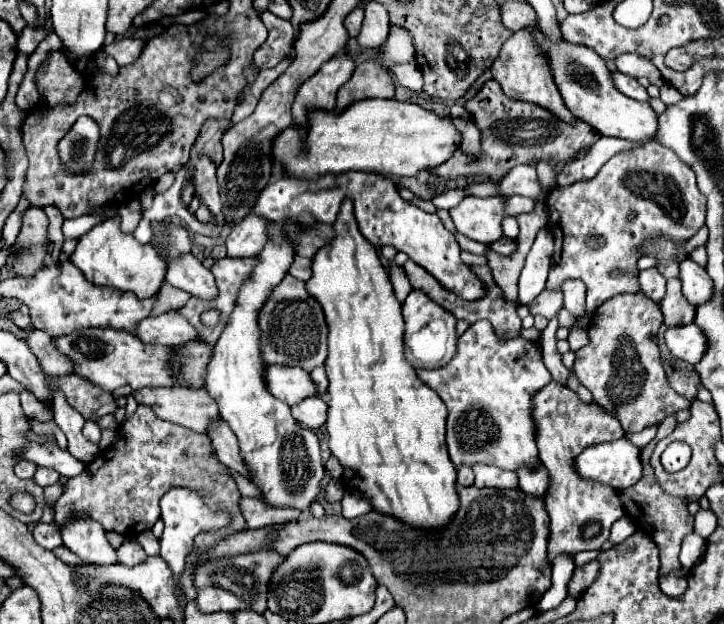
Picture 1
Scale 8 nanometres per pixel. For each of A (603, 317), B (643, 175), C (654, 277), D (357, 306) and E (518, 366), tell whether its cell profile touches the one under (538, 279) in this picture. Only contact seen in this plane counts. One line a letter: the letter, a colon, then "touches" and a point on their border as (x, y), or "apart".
A: apart
B: touches (550, 265)
C: apart
D: apart
E: apart

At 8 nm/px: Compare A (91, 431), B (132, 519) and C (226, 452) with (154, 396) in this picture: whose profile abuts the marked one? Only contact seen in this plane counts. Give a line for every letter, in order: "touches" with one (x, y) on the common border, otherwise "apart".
A: apart
B: touches (171, 422)
C: touches (212, 426)

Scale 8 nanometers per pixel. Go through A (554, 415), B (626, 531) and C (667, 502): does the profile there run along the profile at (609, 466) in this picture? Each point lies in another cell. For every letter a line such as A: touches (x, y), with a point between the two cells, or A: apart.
A: touches (593, 478)
B: apart
C: touches (642, 472)

